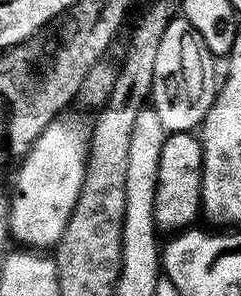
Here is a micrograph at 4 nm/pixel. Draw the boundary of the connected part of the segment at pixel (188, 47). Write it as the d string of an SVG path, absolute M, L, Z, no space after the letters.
M174 18L166 26L164 41L158 46L158 58L155 60L154 82L150 102L158 118L162 121L165 133L189 132L203 124L204 116L212 109L212 103L218 99L216 92L216 68L210 50L202 42L190 22L183 18Z

